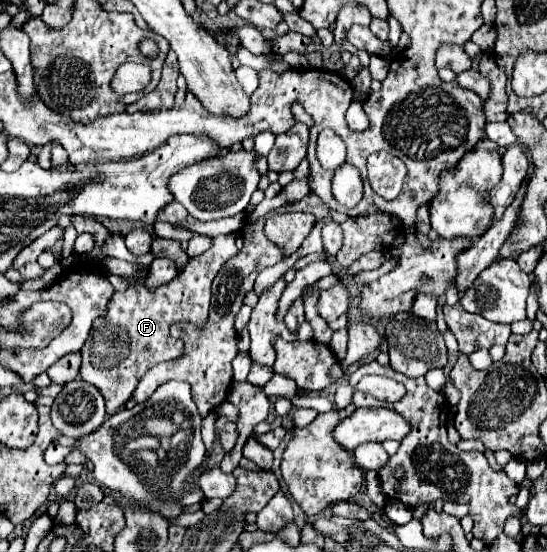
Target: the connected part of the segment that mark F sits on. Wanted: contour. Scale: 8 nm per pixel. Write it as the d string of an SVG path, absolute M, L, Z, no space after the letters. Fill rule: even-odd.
M239 233L213 237L211 247L199 255L189 259L185 269L167 285L159 287L159 291L147 291L143 283L131 283L125 293L115 293L109 303L109 313L103 319L95 321L91 329L91 339L81 349L83 367L79 371L81 379L95 385L107 403L107 415L117 413L133 395L139 379L155 365L163 361L171 361L183 355L185 343L181 339L171 337L173 323L193 323L195 327L205 327L209 315L209 289L213 277L219 273L221 265L237 255L235 239Z

